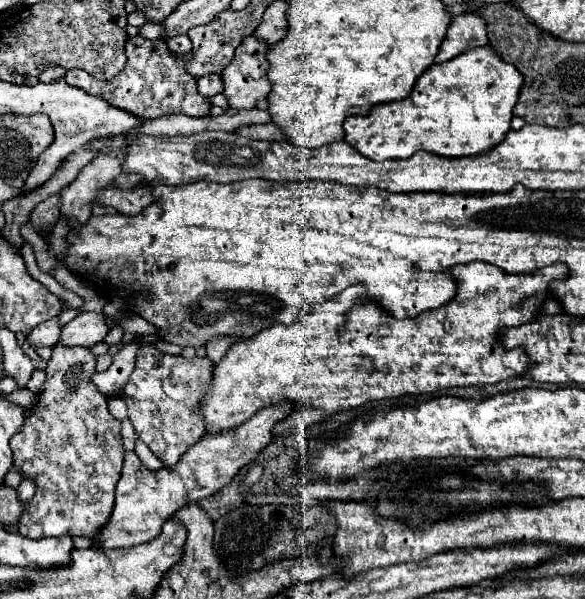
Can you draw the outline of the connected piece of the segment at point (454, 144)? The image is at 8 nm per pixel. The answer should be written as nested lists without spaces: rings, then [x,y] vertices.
[[[489,46],[467,50],[465,54],[449,62],[433,64],[429,70],[425,70],[425,74],[421,74],[413,92],[407,98],[373,106],[373,110],[367,116],[347,118],[343,124],[345,142],[351,148],[355,148],[359,154],[363,154],[365,158],[375,162],[405,160],[419,150],[425,150],[443,158],[477,156],[497,146],[509,132],[509,124],[513,118],[511,110],[517,104],[519,90],[521,90],[521,74],[517,74],[513,66],[501,62],[501,58],[497,58],[497,54],[489,50]]]

